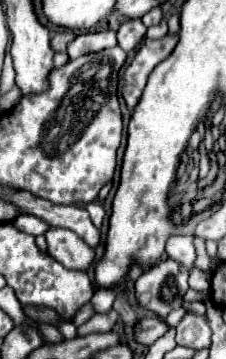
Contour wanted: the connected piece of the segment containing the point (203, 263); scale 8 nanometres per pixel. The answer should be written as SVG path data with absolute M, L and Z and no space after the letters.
M196 238L194 240L194 246L196 246L196 268L200 270L208 270L210 268L210 256L204 248L204 240L202 238Z

